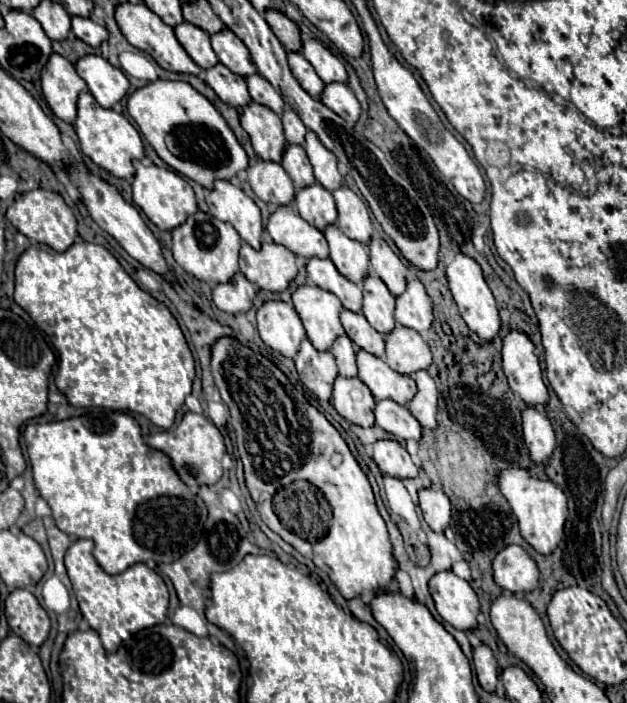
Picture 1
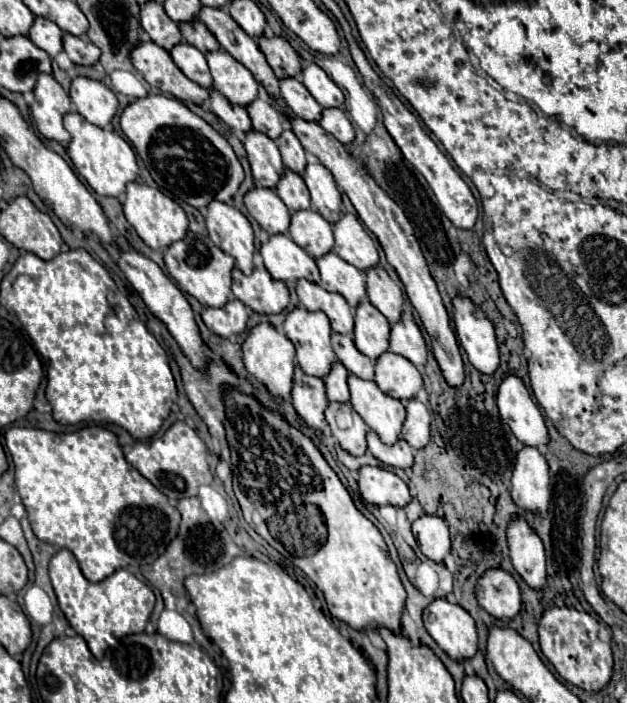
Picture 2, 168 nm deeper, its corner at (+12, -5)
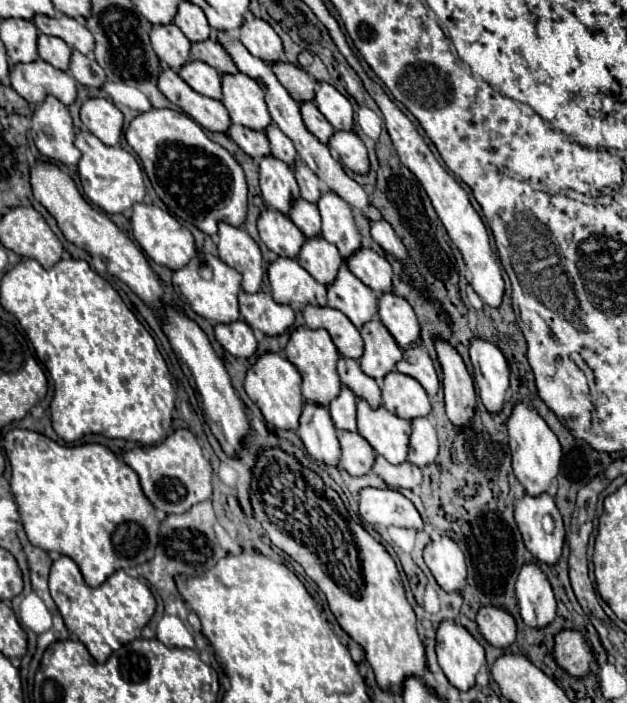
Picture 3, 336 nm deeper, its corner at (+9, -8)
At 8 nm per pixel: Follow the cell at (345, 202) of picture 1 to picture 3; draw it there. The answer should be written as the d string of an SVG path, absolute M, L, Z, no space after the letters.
M359 248L355 254L345 258L347 268L373 292L391 292L393 270L391 264L371 248Z

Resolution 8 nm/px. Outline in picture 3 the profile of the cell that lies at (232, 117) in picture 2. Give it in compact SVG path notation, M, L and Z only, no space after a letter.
M231 124L229 126L229 136L245 150L245 154L249 154L251 158L261 158L271 154L269 150L269 140L265 136L265 132L257 132L251 128L243 128L241 124Z

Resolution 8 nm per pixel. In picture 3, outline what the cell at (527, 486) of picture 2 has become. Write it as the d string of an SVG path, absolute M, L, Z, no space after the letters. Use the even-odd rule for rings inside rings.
M523 492L523 496L515 504L515 522L523 534L525 546L535 554L537 560L547 564L555 564L559 560L565 530L561 514L547 492L539 496ZM547 518L553 520L551 530L545 528Z

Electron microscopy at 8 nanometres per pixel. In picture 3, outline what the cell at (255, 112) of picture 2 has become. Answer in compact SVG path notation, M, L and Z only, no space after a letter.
M269 124L265 128L265 134L269 138L269 146L271 146L271 154L283 162L287 162L293 168L293 160L297 156L295 146L291 144L291 140L287 136L283 136L283 132L279 132L279 128L275 128L275 124Z

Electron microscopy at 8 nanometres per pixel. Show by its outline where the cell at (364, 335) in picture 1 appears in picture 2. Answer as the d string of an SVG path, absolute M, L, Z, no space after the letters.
M332 333L332 349L338 357L338 361L356 377L364 379L364 381L372 381L374 379L374 363L364 357L354 341L348 335L340 335L340 333Z

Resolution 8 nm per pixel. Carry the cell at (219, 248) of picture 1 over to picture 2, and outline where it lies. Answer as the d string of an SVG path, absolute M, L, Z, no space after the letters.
M190 233L182 239L172 243L166 251L164 251L164 263L166 269L170 273L170 277L178 283L178 287L192 295L194 299L198 299L204 307L224 307L230 299L232 299L232 291L230 291L230 283L232 283L232 269L234 269L234 259L230 255L226 255L224 251L216 249L216 245L212 245L210 237L206 235L196 235Z

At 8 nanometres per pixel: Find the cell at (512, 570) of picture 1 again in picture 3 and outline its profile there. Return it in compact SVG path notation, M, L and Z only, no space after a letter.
M483 604L477 612L477 624L485 640L497 648L507 648L515 640L515 634L517 634L515 618L503 606Z

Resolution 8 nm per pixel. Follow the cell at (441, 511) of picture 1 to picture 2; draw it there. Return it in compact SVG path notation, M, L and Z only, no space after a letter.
M422 515L412 525L414 537L420 545L420 551L434 563L444 563L444 559L450 555L450 533L448 525L440 517Z

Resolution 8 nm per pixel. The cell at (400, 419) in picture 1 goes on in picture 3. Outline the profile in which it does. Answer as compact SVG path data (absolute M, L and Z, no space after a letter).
M377 454L375 456L375 464L373 464L373 472L379 478L383 478L389 488L417 490L417 486L421 484L421 470L415 464L411 464L411 462L391 464L383 456Z

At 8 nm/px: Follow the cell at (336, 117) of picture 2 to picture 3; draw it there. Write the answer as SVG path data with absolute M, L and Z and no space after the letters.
M337 130L329 138L329 146L339 152L341 162L351 168L357 174L365 174L369 170L369 158L365 144L359 140L359 136L353 130Z

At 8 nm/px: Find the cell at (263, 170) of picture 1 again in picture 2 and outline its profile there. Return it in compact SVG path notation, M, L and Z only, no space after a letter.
M254 187L252 191L246 193L244 203L248 207L248 213L258 221L258 225L270 233L286 233L290 227L290 211L288 207L280 201L274 189L264 189L264 187Z

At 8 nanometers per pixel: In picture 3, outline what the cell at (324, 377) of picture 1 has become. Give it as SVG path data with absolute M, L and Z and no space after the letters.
M305 402L299 418L299 436L307 452L325 464L337 464L341 450L337 442L335 424L325 406L315 402Z

